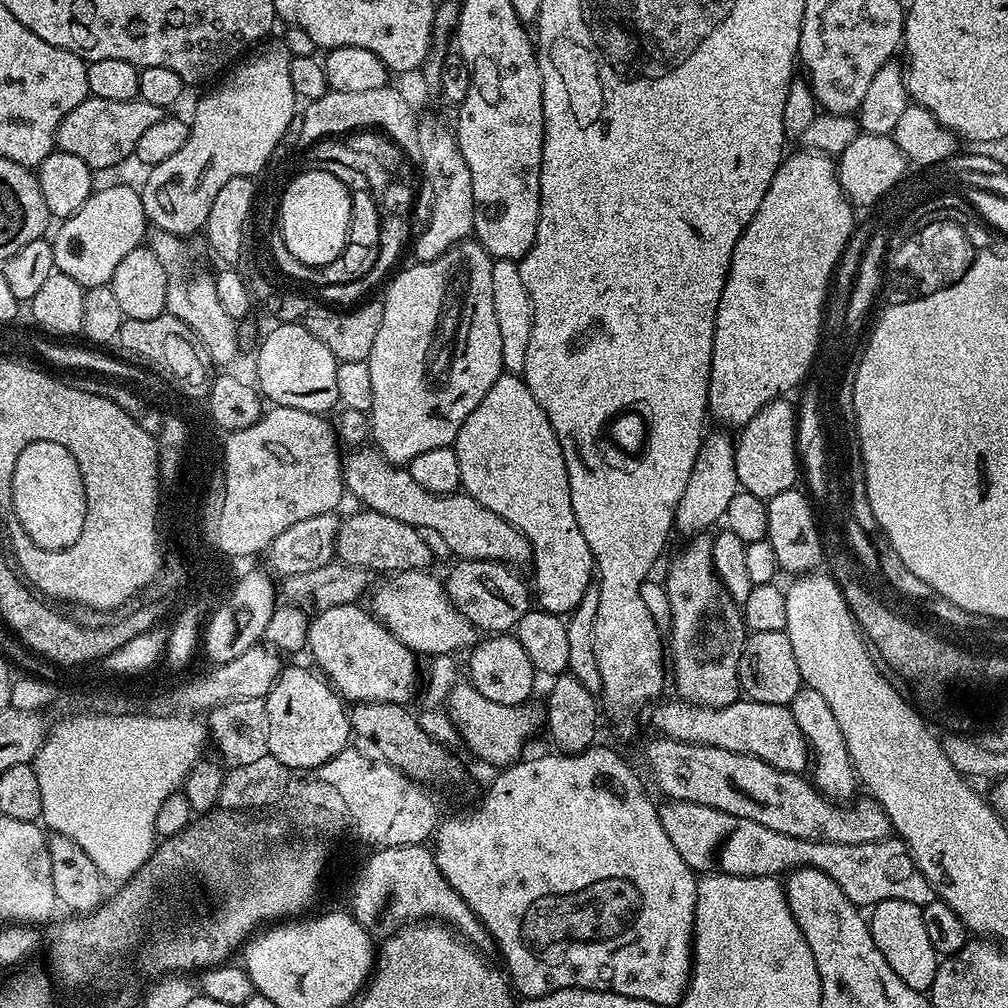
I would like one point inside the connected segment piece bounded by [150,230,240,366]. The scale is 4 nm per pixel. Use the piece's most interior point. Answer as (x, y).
(190, 296)

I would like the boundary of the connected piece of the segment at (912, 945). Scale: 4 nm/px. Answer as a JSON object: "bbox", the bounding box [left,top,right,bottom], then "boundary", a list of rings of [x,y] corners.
{"bbox":[870,900,938,993],"boundary":[[[887,900],[875,905],[871,909],[870,927],[874,946],[890,962],[890,970],[906,982],[914,990],[927,993],[934,982],[934,974],[938,957],[934,946],[930,946],[930,938],[926,935],[926,925],[922,923],[922,907],[914,902],[902,902],[901,900]]]}

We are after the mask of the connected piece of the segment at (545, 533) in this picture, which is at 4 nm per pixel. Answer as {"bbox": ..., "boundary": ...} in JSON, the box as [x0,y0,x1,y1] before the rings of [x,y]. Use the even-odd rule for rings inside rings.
{"bbox":[455,374,594,618],"boundary":[[[501,374],[494,386],[490,386],[490,390],[486,390],[486,398],[482,398],[482,402],[478,402],[478,406],[474,406],[474,410],[470,414],[470,418],[466,418],[466,422],[462,422],[462,430],[458,430],[456,435],[455,450],[458,454],[458,470],[460,471],[460,486],[467,495],[473,496],[478,502],[482,502],[482,506],[486,506],[486,510],[494,510],[494,514],[498,514],[502,518],[506,518],[506,522],[510,522],[510,526],[514,526],[519,530],[532,547],[531,567],[536,567],[536,584],[534,580],[534,596],[540,599],[539,607],[546,612],[552,612],[561,618],[567,617],[578,606],[582,598],[589,591],[588,583],[594,580],[594,565],[592,563],[592,555],[590,554],[590,546],[586,546],[586,538],[582,538],[582,530],[578,530],[578,518],[574,518],[574,510],[570,502],[570,482],[568,481],[568,460],[562,454],[562,446],[558,442],[558,438],[554,434],[554,430],[550,426],[550,422],[546,418],[546,414],[542,410],[542,406],[538,406],[538,402],[534,402],[534,394],[530,394],[530,390],[525,386],[523,379],[516,374]]]}

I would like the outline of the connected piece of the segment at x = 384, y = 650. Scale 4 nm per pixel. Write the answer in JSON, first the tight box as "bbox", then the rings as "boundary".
{"bbox":[307,603,417,705],"boundary":[[[359,603],[343,604],[316,612],[308,626],[307,651],[312,651],[315,667],[345,701],[407,705],[416,692],[417,653],[399,641],[367,607],[360,607]]]}

